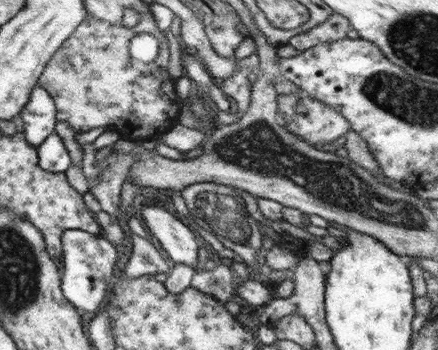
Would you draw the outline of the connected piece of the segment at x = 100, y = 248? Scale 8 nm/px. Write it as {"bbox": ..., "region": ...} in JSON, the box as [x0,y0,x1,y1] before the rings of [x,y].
{"bbox":[63,230,119,320],"region":[[[84,230],[65,231],[63,253],[64,296],[77,309],[86,313],[88,320],[99,313],[99,305],[108,298],[107,288],[113,282],[113,266],[119,258],[115,246],[105,236],[98,236]]]}

